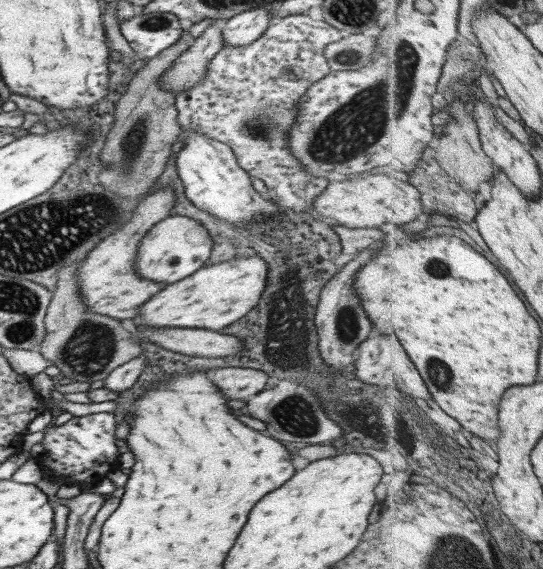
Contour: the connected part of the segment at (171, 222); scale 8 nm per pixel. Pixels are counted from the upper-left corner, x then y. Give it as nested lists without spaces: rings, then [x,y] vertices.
[[[168,216],[153,225],[141,238],[137,247],[134,269],[144,279],[158,283],[177,282],[203,266],[209,258],[213,242],[206,228],[187,216]]]

